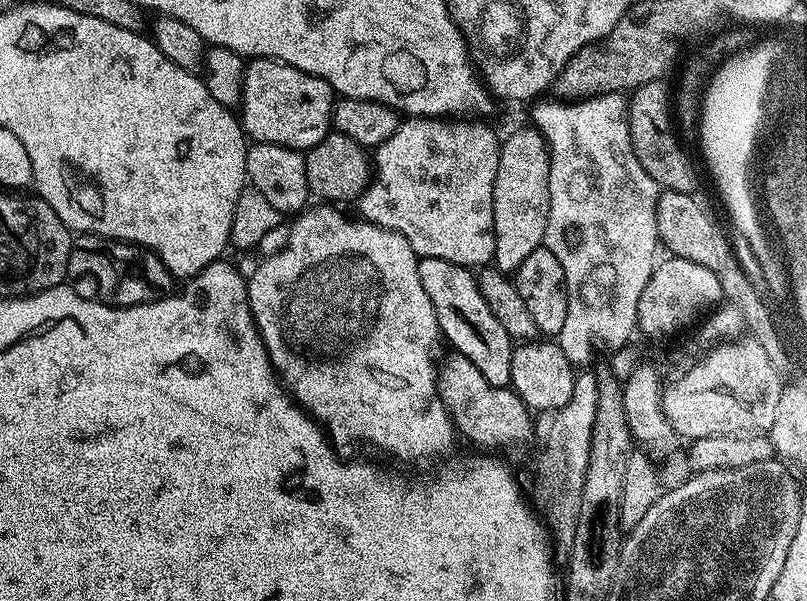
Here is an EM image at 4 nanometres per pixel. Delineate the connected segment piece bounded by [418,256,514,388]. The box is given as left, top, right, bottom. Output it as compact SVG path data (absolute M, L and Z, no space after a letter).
M425 256L418 263L418 278L422 282L422 290L426 290L434 306L443 339L447 343L449 340L459 355L470 358L490 386L509 387L514 342L506 334L502 322L498 322L498 318L490 312L490 306L482 296L477 273L471 268L463 268L461 264Z

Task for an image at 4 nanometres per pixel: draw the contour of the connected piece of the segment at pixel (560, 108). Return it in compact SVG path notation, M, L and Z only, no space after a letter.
M623 91L601 92L587 98L576 98L571 102L559 99L533 103L536 116L564 116L568 124L560 129L547 129L549 141L568 140L569 152L558 156L558 174L550 178L550 214L546 222L544 244L562 262L562 274L566 278L568 309L566 322L562 326L558 343L573 366L588 364L596 348L620 348L637 331L636 315L642 290L649 282L658 260L658 226L656 207L661 187L646 174L642 162L634 154L631 126L628 124L630 100Z

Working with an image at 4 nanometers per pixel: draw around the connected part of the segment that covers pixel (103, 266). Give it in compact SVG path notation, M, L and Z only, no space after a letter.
M80 234L75 237L70 250L68 276L89 276L96 280L104 276L104 288L108 291L107 299L113 305L129 308L135 304L149 304L164 296L173 295L174 278L166 266L147 248L126 244L122 240L102 242L101 237L91 234Z

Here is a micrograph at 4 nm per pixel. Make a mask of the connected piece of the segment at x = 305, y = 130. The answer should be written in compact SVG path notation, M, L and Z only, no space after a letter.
M252 58L244 69L244 91L238 119L249 141L297 150L314 147L332 128L332 87L322 78L278 60Z

